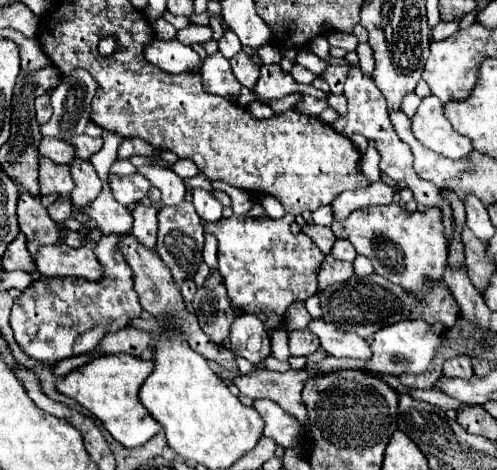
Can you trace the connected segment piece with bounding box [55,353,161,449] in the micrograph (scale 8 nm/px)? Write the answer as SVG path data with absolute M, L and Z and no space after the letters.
M125 353L101 355L77 367L75 371L59 377L55 381L55 389L75 399L87 411L91 411L115 441L119 441L127 449L133 449L145 445L151 437L155 437L161 431L161 425L147 415L147 409L143 409L137 395L139 385L147 379L151 369L153 369L151 361L141 361Z

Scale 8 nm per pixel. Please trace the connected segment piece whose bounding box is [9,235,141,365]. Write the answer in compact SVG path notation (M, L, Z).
M109 235L99 239L95 247L103 267L101 279L87 281L83 277L71 277L51 283L39 279L15 299L9 323L15 341L29 357L53 365L67 357L91 353L105 333L119 331L129 319L141 315L139 297L133 291L133 273L117 251L117 243L119 235Z

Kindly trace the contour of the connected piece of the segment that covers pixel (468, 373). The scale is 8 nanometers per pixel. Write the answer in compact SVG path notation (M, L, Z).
M457 355L445 361L443 365L443 375L447 377L463 377L463 379L471 379L473 377L473 369L471 369L471 359L467 355Z

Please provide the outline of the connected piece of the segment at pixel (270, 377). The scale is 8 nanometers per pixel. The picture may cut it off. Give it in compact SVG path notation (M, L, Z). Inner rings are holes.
M253 369L251 373L239 373L231 379L231 383L239 389L241 395L251 399L271 399L281 405L287 413L291 413L303 427L307 427L307 409L301 405L301 389L309 377L321 373L309 373L305 369L287 371L287 373L271 373L265 369Z

